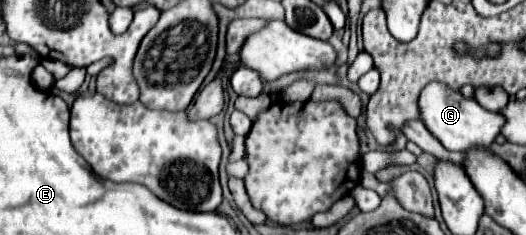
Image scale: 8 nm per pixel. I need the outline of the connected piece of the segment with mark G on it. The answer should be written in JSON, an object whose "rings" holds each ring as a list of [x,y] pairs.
{"rings":[[[437,83],[427,85],[421,91],[419,105],[421,105],[421,119],[425,127],[449,151],[469,151],[479,145],[481,147],[491,145],[505,125],[505,117],[501,113],[487,111],[475,99],[465,99],[461,93],[445,89],[445,85],[437,85]]]}

